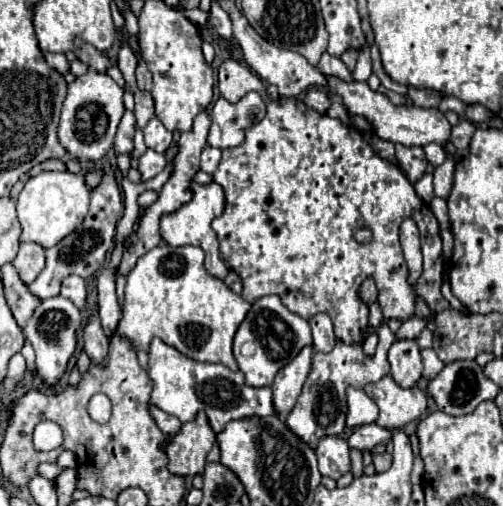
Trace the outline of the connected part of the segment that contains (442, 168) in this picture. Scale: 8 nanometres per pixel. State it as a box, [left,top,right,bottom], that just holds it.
[433,154,457,199]

